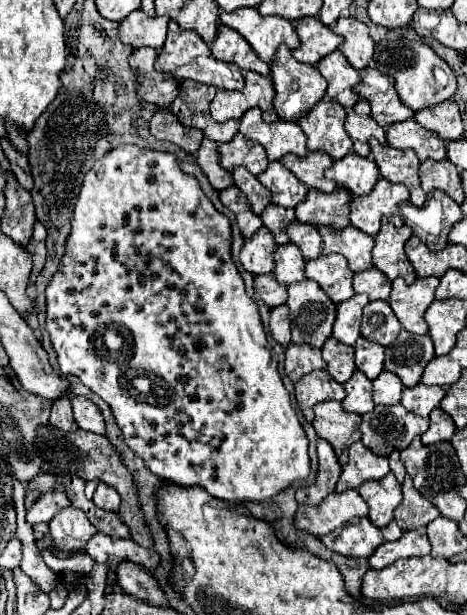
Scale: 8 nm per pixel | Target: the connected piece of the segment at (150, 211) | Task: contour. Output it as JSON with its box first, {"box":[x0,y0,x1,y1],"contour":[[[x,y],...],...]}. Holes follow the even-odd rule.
{"box":[45,144,309,502],"contour":[[[131,144],[111,150],[103,160],[95,162],[95,168],[87,172],[79,200],[75,204],[71,220],[71,236],[67,240],[67,252],[57,276],[45,290],[47,294],[47,330],[53,348],[59,358],[59,368],[63,374],[77,376],[89,390],[101,396],[113,410],[113,416],[123,432],[129,448],[145,460],[145,466],[163,480],[171,480],[179,486],[199,486],[211,496],[235,502],[263,502],[271,496],[283,492],[297,480],[309,476],[309,454],[307,436],[299,424],[299,418],[291,406],[289,392],[285,390],[277,366],[271,364],[269,342],[257,312],[257,304],[247,296],[243,278],[231,260],[231,224],[215,210],[211,200],[203,194],[199,182],[193,176],[181,172],[177,158],[167,152],[141,150]],[[137,376],[157,376],[161,382],[151,382],[149,392],[135,388],[133,378]]]}

